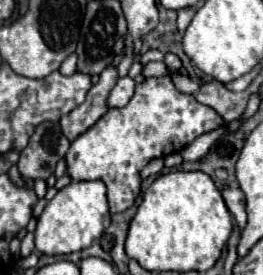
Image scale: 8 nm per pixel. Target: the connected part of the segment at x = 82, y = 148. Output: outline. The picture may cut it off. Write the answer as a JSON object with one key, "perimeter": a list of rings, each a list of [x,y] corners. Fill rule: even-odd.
{"perimeter":[[[170,76],[146,78],[136,84],[132,100],[124,108],[108,110],[88,132],[78,136],[66,154],[68,174],[74,182],[102,180],[108,188],[110,212],[128,210],[140,194],[140,170],[156,158],[180,152],[198,136],[224,124],[222,116],[200,104],[194,96],[182,94]]]}

